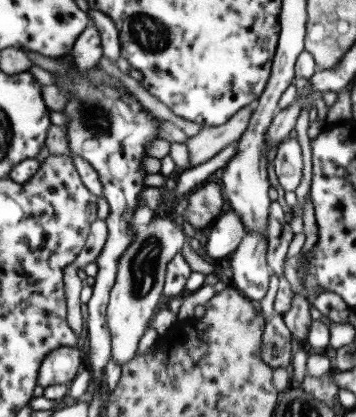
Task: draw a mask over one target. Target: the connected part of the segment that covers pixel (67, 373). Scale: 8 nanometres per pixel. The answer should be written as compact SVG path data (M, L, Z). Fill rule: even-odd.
M62 346L52 350L39 367L37 384L44 388L54 384L69 385L77 378L83 360L84 352L77 347Z

